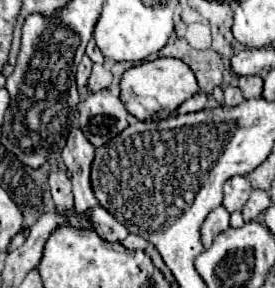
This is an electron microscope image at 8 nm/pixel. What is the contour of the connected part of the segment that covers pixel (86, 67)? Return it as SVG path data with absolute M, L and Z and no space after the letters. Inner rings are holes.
M83 56L83 60L81 60L79 66L77 66L77 86L79 86L79 88L87 86L89 74L91 74L91 60L89 60L89 56Z

